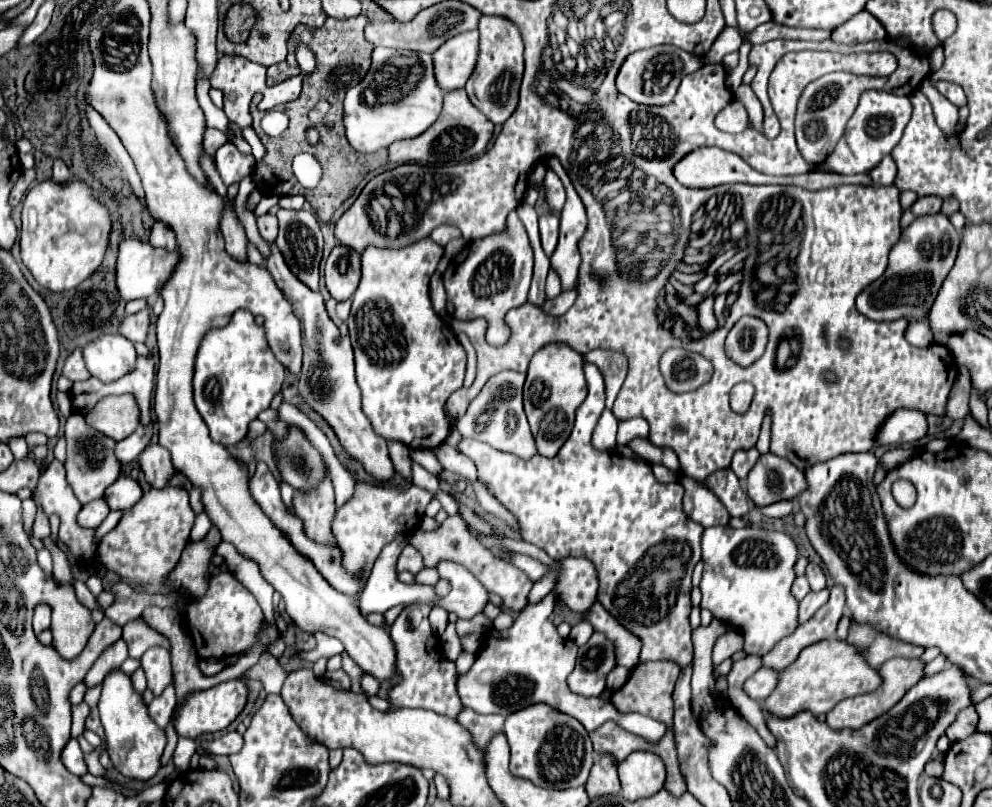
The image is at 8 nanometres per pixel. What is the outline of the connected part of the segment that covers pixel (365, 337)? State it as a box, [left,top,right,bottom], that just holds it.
[347,238,465,448]

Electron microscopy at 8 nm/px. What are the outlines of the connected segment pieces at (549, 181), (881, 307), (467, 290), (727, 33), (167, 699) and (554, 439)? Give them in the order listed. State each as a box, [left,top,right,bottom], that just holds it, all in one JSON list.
[[543,172,565,212],[857,212,961,322],[443,212,533,326],[705,26,741,62],[149,682,177,728],[523,344,585,456]]

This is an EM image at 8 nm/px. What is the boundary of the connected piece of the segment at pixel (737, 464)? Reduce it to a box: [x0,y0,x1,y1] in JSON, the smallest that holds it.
[731,447,760,482]

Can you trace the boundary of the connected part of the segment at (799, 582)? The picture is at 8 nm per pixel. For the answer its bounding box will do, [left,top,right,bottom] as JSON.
[791,578,809,600]

